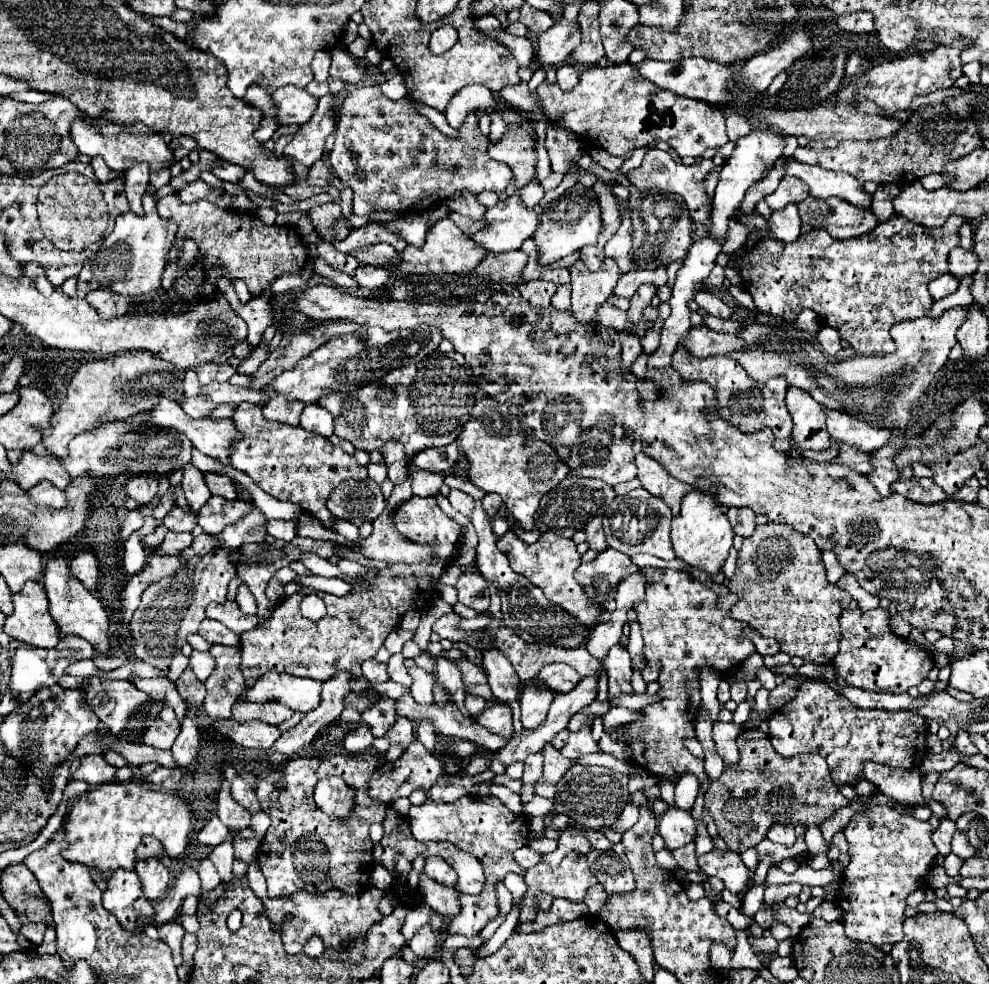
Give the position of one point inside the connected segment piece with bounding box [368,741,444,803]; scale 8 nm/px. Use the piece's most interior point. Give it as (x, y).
(418, 768)

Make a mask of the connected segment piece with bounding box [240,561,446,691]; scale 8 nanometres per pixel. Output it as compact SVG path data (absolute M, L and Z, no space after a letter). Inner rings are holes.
M416 563L416 565L390 565L380 571L376 577L366 577L370 587L354 585L352 593L346 597L334 597L330 593L320 593L328 605L328 615L318 623L302 617L300 601L310 589L302 587L292 597L282 599L272 613L270 627L256 627L248 633L242 633L242 675L246 677L244 689L248 689L262 673L278 671L300 677L310 677L326 681L338 671L354 673L354 689L364 691L368 681L362 677L362 661L376 655L384 645L384 639L390 631L396 629L402 613L422 607L432 597L432 587L440 579L446 563ZM358 607L358 609L356 609ZM358 613L358 615L356 615ZM290 633L290 635L288 635Z

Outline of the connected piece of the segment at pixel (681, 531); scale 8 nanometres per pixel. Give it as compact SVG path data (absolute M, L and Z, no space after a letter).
M690 491L682 499L680 515L672 519L672 531L670 531L676 557L680 557L692 567L698 567L710 575L716 575L722 569L728 557L728 551L732 549L732 537L734 537L734 531L730 529L730 523L722 507L714 501L712 495L704 491Z

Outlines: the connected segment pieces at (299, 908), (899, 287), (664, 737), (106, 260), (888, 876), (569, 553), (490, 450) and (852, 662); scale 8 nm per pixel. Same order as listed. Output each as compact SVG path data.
M252 863L246 873L252 891L256 897L264 903L266 913L270 921L274 921L280 931L282 931L282 943L286 953L296 955L302 951L304 943L312 937L318 935L322 937L326 947L342 947L358 937L364 937L366 931L382 919L378 911L378 903L382 899L382 891L376 887L368 887L362 893L348 895L342 891L326 891L320 895L310 895L310 893L294 893L294 897L280 897L280 899L270 899L266 893L266 881L258 869L258 863Z
M736 209L732 219L740 221L748 227L748 237L754 239L754 245L746 251L734 251L732 257L740 257L738 273L742 277L744 289L752 295L754 305L763 313L776 317L782 317L786 321L794 321L802 309L812 309L818 313L820 321L824 321L830 327L838 327L840 339L848 341L860 355L888 355L894 353L896 345L890 337L890 327L928 315L932 309L934 299L928 293L930 279L936 279L948 271L948 253L952 247L960 243L958 229L964 223L962 217L952 215L944 223L944 227L924 227L916 225L912 221L906 221L904 217L890 217L878 229L872 229L870 233L850 237L850 239L834 239L830 233L822 229L812 229L812 233L804 233L794 243L778 241L770 235L768 221L758 213L744 213L742 209Z
M648 567L644 571L646 571L646 581L648 581L646 597L634 609L638 613L638 623L642 627L646 661L662 665L662 673L660 673L660 679L658 679L658 683L660 683L658 693L664 697L664 701L648 705L646 709L642 709L642 717L638 721L628 723L618 735L614 735L614 739L626 741L630 745L630 749L632 749L632 761L636 765L648 769L650 773L676 783L686 771L692 771L700 781L700 789L708 789L710 781L708 781L708 777L704 773L704 761L700 761L694 755L690 755L690 751L682 743L684 737L694 737L694 721L696 721L698 707L700 707L698 669L700 667L712 667L718 673L728 673L730 669L736 669L748 655L752 655L756 647L754 647L754 643L750 639L742 637L744 623L734 621L726 611L716 607L716 593L712 589L708 589L706 585L694 581L684 571L654 569L654 567Z
M152 191L144 197L144 215L138 217L132 211L116 217L116 227L104 239L98 253L82 267L78 275L78 295L84 297L94 289L110 289L118 295L144 295L160 289L160 277L166 267L166 253L174 243L176 227L172 221L162 221L156 211L156 201Z
M882 793L860 801L870 805L870 813L852 815L852 821L844 829L850 845L850 865L842 873L842 889L838 897L842 925L846 936L854 941L870 942L876 947L884 943L894 945L902 939L906 897L924 885L922 879L928 875L938 855L930 839L932 825L918 821L912 815L912 807L898 803L896 811L890 811L886 807L890 799Z
M508 531L504 537L498 539L498 549L504 551L510 559L510 567L514 569L514 573L520 573L524 577L528 577L536 587L540 587L544 591L544 595L560 605L562 609L566 609L570 615L574 615L580 625L584 627L594 627L596 623L600 623L600 613L604 611L598 603L594 603L586 593L584 587L580 583L574 581L574 571L580 565L580 555L576 551L576 545L572 539L562 539L552 531L546 531L540 535L540 539L532 545L526 545L524 541L520 541L514 531Z
M492 397L476 401L458 437L458 445L460 451L470 457L470 481L486 493L498 493L524 531L534 529L534 513L540 499L568 475L568 467L554 449L544 441L526 439L518 417L510 415L508 409Z
M858 609L844 611L840 617L840 651L834 657L834 667L840 679L844 679L852 687L884 691L884 693L906 693L910 687L920 685L930 669L934 667L932 655L920 645L896 637L888 625L888 611L874 609L870 613L862 613Z

